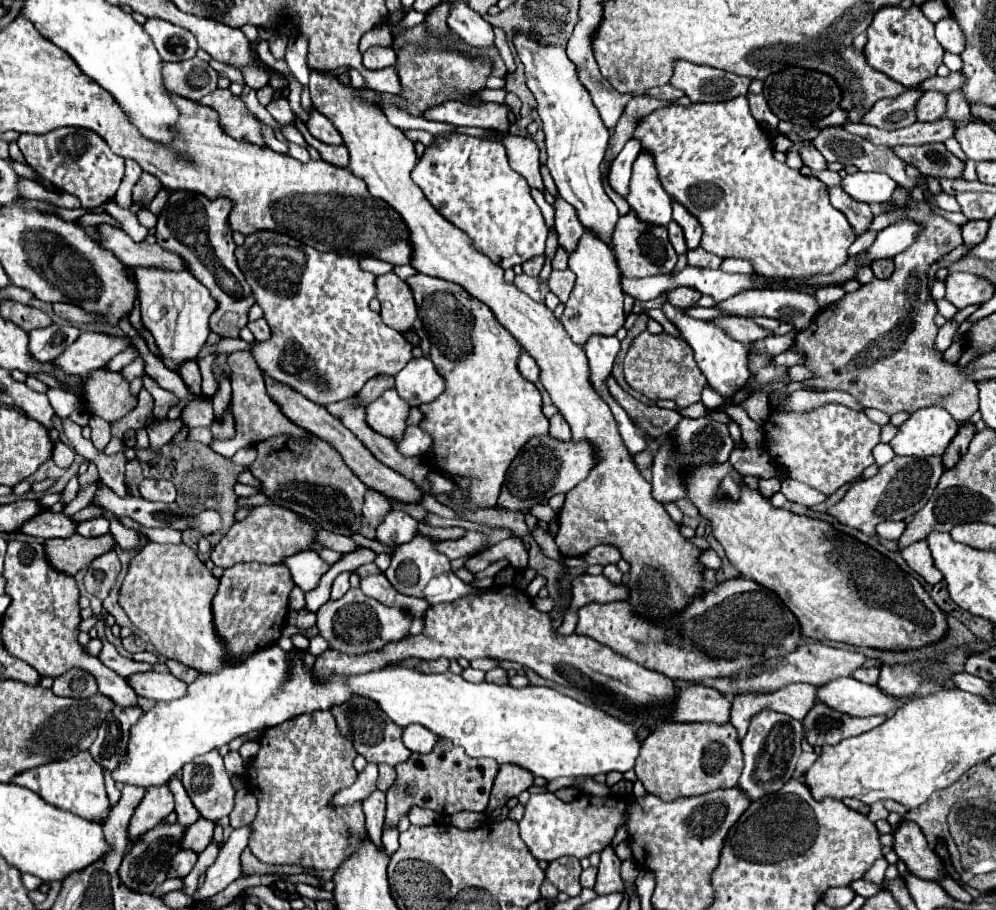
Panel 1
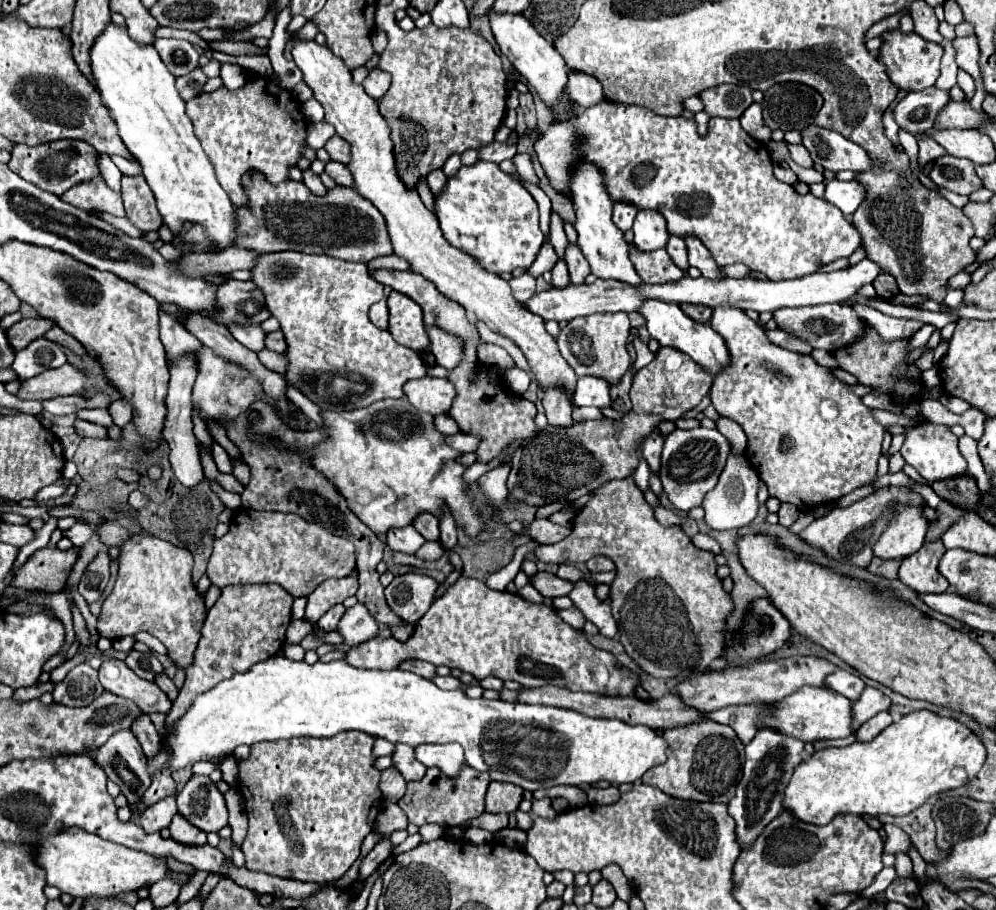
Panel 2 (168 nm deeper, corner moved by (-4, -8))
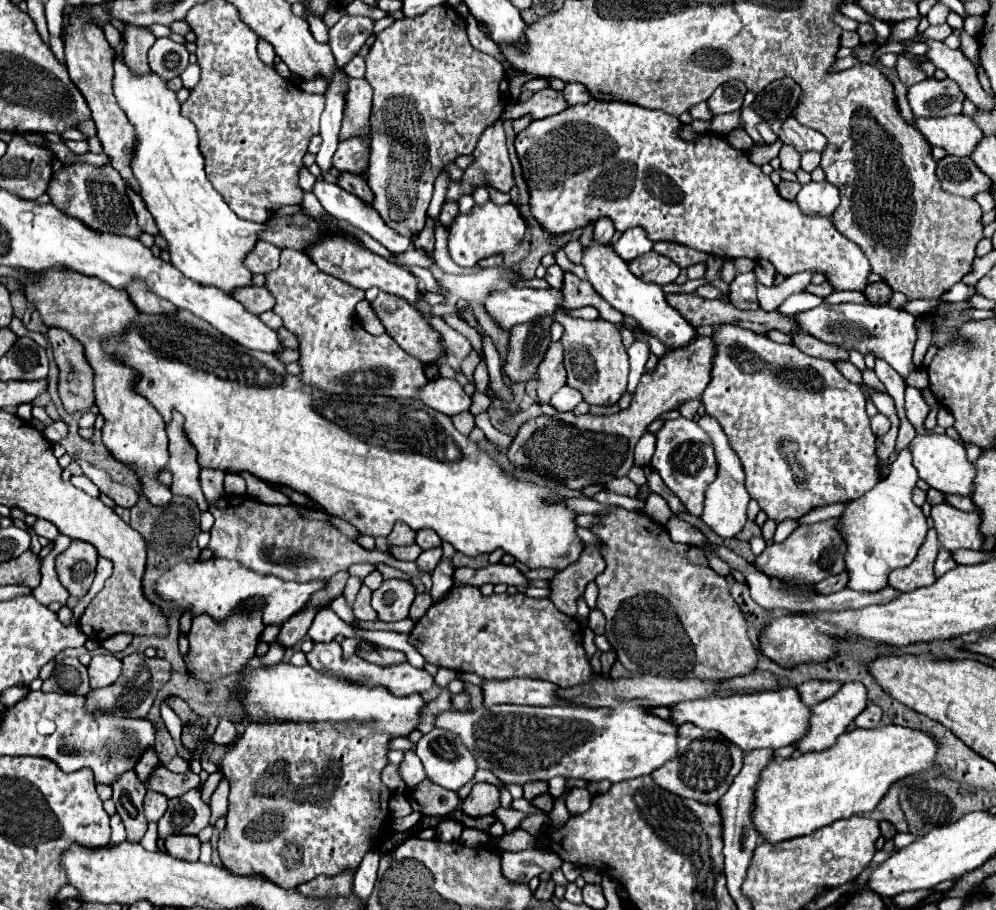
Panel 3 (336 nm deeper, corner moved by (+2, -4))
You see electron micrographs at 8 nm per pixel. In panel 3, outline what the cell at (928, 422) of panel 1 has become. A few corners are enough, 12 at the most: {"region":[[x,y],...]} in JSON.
{"region":[[946,434],[912,440],[914,468],[930,488],[972,494],[976,468]]}

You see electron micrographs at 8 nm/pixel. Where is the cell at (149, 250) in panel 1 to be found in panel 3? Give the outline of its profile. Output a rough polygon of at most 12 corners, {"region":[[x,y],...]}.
{"region":[[258,242],[244,264],[268,274],[280,264],[280,248]]}

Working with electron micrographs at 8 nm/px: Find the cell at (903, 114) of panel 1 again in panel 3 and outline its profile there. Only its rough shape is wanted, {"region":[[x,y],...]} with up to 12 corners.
{"region":[[950,78],[908,90],[916,118],[960,114],[964,92]]}

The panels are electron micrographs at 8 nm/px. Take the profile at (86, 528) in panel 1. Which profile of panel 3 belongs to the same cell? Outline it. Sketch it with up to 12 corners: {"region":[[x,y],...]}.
{"region":[[48,520],[32,524],[38,536],[54,540],[58,536],[56,526]]}

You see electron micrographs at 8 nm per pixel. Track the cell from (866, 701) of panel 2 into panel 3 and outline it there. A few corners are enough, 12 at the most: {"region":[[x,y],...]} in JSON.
{"region":[[844,684],[812,708],[798,752],[828,750],[866,708],[866,688]]}

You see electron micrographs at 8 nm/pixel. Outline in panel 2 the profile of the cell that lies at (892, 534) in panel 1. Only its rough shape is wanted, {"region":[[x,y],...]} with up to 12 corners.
{"region":[[920,508],[898,516],[874,546],[880,558],[906,558],[926,536]]}

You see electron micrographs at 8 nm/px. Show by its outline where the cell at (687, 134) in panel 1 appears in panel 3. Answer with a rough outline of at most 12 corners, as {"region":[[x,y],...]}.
{"region":[[626,102],[516,140],[548,236],[612,218],[864,292],[864,252],[724,136]]}

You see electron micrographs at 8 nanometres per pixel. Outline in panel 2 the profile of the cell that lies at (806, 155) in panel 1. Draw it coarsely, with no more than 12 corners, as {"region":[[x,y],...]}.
{"region":[[786,144],[798,166],[812,168],[810,152],[802,144]]}

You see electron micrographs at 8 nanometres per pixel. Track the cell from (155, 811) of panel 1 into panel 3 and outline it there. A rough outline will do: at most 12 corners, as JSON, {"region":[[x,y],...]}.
{"region":[[148,790],[144,812],[148,822],[158,822],[166,812],[168,798]]}

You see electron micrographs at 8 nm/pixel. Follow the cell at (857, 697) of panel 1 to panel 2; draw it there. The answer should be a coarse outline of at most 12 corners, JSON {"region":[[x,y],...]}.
{"region":[[804,686],[760,728],[814,742],[846,738],[854,700]]}

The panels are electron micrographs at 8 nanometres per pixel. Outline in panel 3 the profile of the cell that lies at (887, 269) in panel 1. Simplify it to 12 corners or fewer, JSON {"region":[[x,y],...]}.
{"region":[[884,282],[868,284],[864,296],[870,304],[886,304],[892,290]]}

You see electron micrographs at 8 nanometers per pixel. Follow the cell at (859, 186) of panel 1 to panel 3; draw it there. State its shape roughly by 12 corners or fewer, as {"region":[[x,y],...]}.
{"region":[[810,182],[798,192],[802,214],[830,216],[838,188]]}

